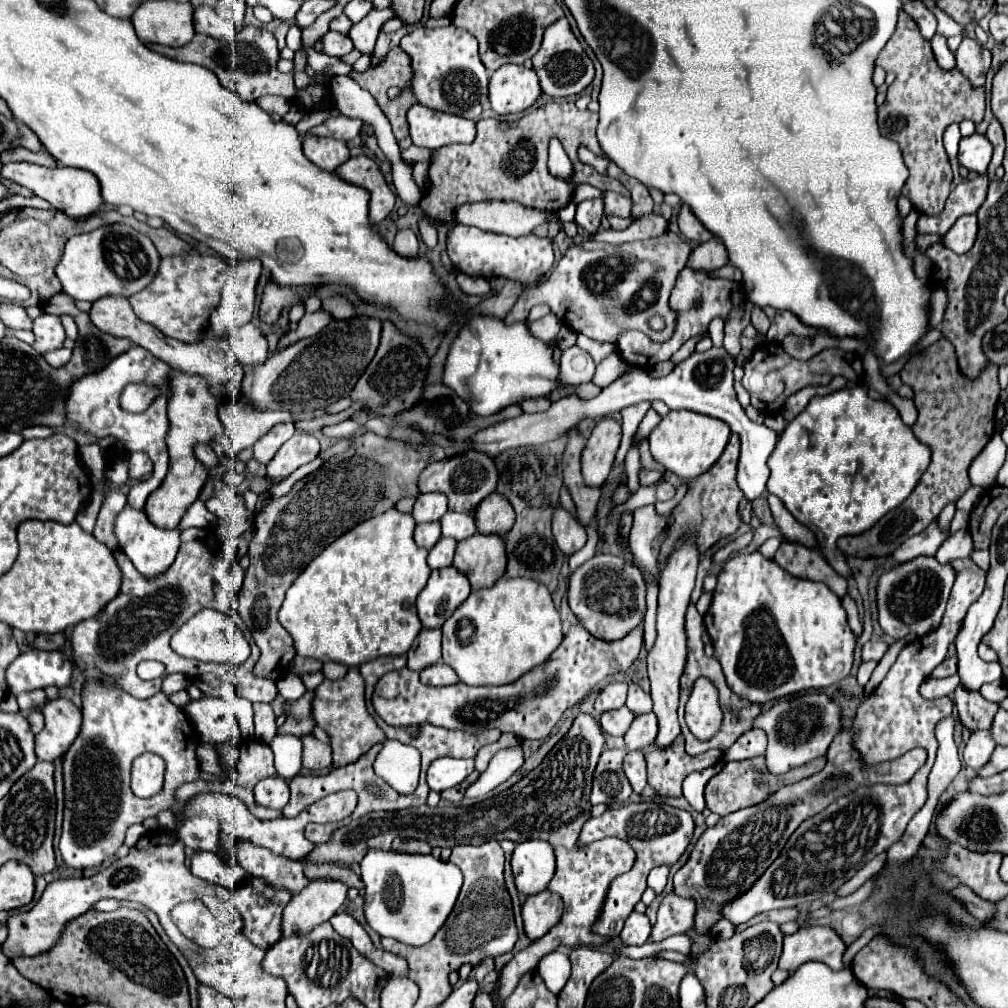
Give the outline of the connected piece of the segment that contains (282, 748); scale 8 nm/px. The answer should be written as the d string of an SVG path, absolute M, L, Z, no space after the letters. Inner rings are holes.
M275 735L269 743L275 753L275 769L283 779L293 779L301 771L301 739L293 735Z

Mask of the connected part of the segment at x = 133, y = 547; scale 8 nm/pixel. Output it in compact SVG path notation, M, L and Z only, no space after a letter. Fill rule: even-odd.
M125 507L115 521L115 537L119 541L121 551L131 559L131 563L135 565L135 569L145 577L145 579L153 579L157 575L163 575L169 565L173 565L175 555L179 551L179 529L159 529L155 527L147 515L143 511Z

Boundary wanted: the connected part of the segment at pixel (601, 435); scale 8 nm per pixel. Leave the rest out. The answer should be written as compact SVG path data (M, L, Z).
M605 417L595 425L587 441L587 449L583 451L583 477L589 485L601 487L609 477L621 435L621 423L613 417Z

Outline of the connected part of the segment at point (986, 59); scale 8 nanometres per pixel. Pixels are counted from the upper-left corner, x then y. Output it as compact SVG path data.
M965 37L955 55L957 55L957 69L971 81L971 85L983 87L985 73L991 65L991 53L977 41Z

